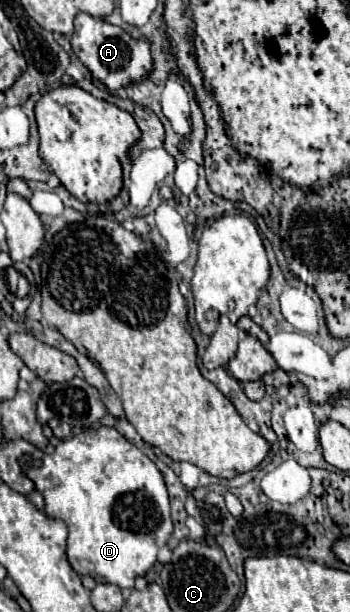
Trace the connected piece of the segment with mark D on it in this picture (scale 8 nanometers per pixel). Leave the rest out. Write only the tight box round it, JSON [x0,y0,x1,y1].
[28,427,172,589]

